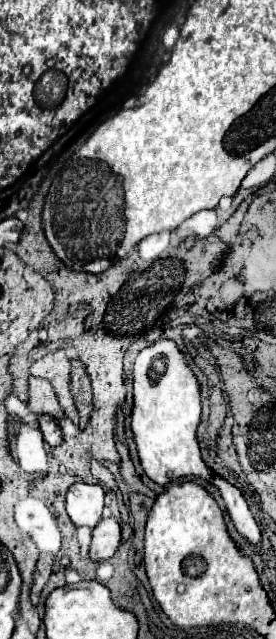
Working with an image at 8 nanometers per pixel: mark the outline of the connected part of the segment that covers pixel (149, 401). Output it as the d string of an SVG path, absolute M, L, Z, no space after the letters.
M168 338L156 340L154 344L146 346L138 354L132 376L134 376L132 432L146 476L160 486L166 486L182 476L200 476L204 480L210 480L220 490L236 530L246 540L250 540L260 548L258 544L260 530L244 496L234 484L214 474L214 470L202 460L198 438L196 438L196 430L200 426L200 416L202 416L200 382L196 374L190 370L190 366L186 364L182 350L176 346L174 340Z

